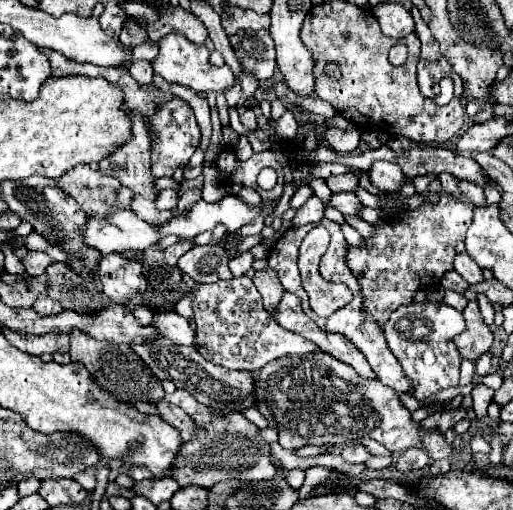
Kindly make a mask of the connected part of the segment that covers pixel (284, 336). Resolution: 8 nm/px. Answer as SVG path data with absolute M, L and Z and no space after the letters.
M187 277L179 281L179 285L167 293L157 291L149 287L143 293L135 293L131 301L127 301L129 309L135 307L151 307L161 309L165 301L183 299L191 295L193 297L193 313L195 313L195 347L197 351L211 363L227 367L227 369L243 369L243 371L255 371L263 365L291 355L291 353L311 353L317 351L317 345L307 341L301 335L295 335L287 329L283 329L265 309L259 297L259 291L255 289L253 281L243 277L233 277L229 281L217 281L217 283L195 283Z

